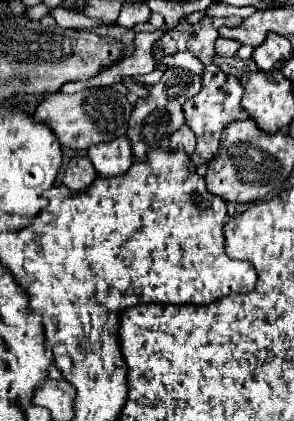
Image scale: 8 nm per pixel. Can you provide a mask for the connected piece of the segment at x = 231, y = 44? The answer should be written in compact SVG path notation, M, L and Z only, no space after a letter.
M222 37L216 39L216 53L218 53L220 57L232 57L232 55L236 55L236 51L238 51L240 47L242 47L242 45L240 45L238 41L222 39Z

